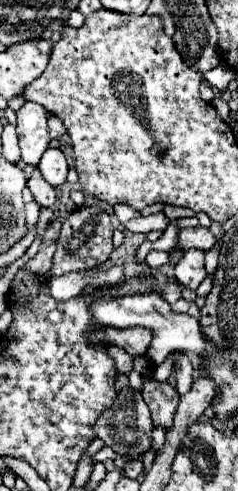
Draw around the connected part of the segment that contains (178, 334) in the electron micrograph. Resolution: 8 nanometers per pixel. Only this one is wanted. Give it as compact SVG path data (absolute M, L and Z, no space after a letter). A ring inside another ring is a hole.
M134 294L134 296L122 296L122 298L102 298L96 300L90 308L94 320L98 320L100 324L110 324L116 328L130 328L130 326L144 326L150 328L154 332L154 340L152 340L152 350L148 350L150 362L152 366L160 366L170 352L174 350L182 350L182 352L214 352L216 348L202 338L200 334L200 324L196 318L188 316L188 314L174 314L172 306L158 294Z

